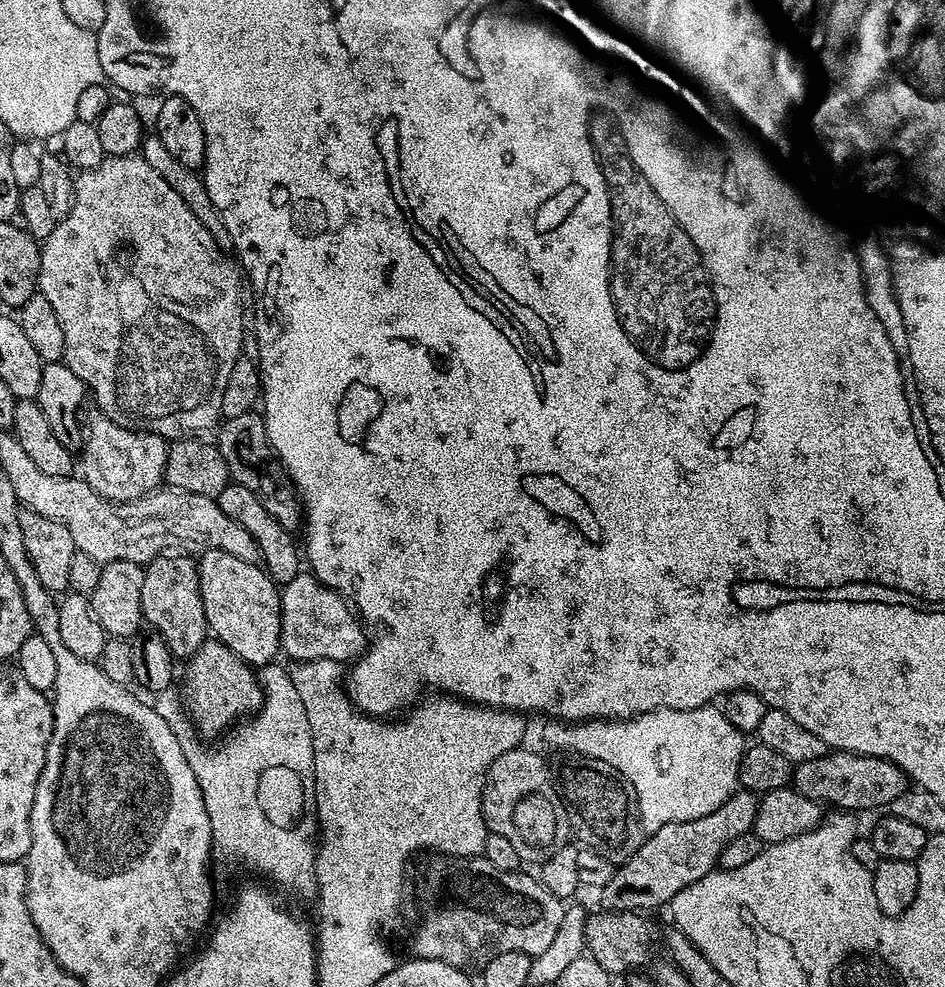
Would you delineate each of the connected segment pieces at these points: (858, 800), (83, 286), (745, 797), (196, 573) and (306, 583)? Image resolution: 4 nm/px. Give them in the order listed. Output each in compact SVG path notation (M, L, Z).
M830 750L822 758L795 765L792 769L791 787L806 798L817 800L823 805L833 804L836 807L833 809L861 814L867 808L887 809L894 798L898 798L898 794L908 791L910 781L907 774L889 760Z
M133 154L130 156L105 156L104 161L98 166L94 166L90 170L80 172L74 180L74 198L70 206L70 214L66 214L66 218L57 223L56 229L49 234L48 239L43 241L40 249L40 273L38 274L38 291L46 294L50 306L54 306L54 314L58 314L58 322L62 322L62 334L66 334L66 354L63 363L70 366L70 370L74 370L74 374L78 374L78 378L86 378L84 383L85 389L96 399L95 407L106 414L106 418L110 418L118 426L123 428L133 428L136 432L152 432L155 436L163 436L165 440L171 442L174 440L183 440L185 438L195 437L197 434L204 434L207 428L215 429L218 421L221 419L220 411L222 410L222 393L226 390L226 381L230 378L230 370L234 370L234 362L242 354L240 348L244 344L244 300L240 297L240 280L242 284L242 272L238 267L237 261L230 258L224 253L225 249L212 237L210 230L206 230L206 226L202 226L202 222L198 222L198 218L194 218L194 214L190 211L190 206L186 206L186 202L182 202L182 197L176 193L169 184L162 179L162 174L158 174L158 170L154 170L154 166L150 166L150 162L144 160L143 155Z
M737 790L718 810L702 818L686 822L670 822L651 834L645 835L636 853L625 864L613 871L610 882L599 893L605 909L614 912L639 913L640 908L660 908L671 905L672 899L686 890L698 878L719 865L722 850L742 834L752 831L752 823L760 801L757 793Z
M165 554L146 565L142 578L142 614L144 624L162 636L173 657L193 656L209 639L206 610L202 610L200 569L191 555Z
M301 570L290 583L280 588L280 617L282 618L280 646L283 655L289 656L289 661L338 660L352 662L365 651L365 641L360 641L362 621L354 611L353 605L345 600L339 592L327 588L320 579L312 575L311 571Z

